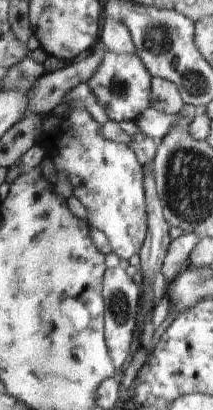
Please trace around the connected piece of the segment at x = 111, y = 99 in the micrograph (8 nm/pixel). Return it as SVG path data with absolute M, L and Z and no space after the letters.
M108 51L88 84L99 104L105 108L110 121L119 124L137 121L151 107L152 78L150 71L143 65L143 60L140 60L136 53L116 54Z

